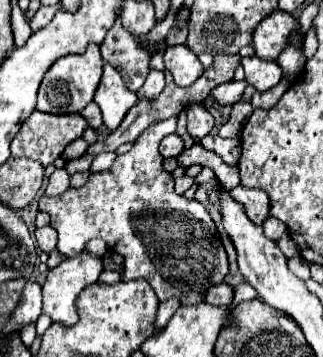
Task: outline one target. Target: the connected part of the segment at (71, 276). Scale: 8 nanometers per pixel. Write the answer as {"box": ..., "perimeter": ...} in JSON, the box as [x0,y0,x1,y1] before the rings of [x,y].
{"box":[42,254,104,326],"perimeter":[[[78,254],[76,258],[66,258],[66,262],[62,262],[60,266],[56,266],[54,270],[48,272],[46,282],[42,286],[42,294],[44,294],[44,306],[42,306],[42,314],[50,316],[54,322],[64,324],[64,326],[74,326],[78,322],[78,314],[76,314],[76,306],[74,300],[76,296],[90,284],[94,284],[100,276],[100,272],[104,270],[102,260],[98,256],[92,254]]]}

